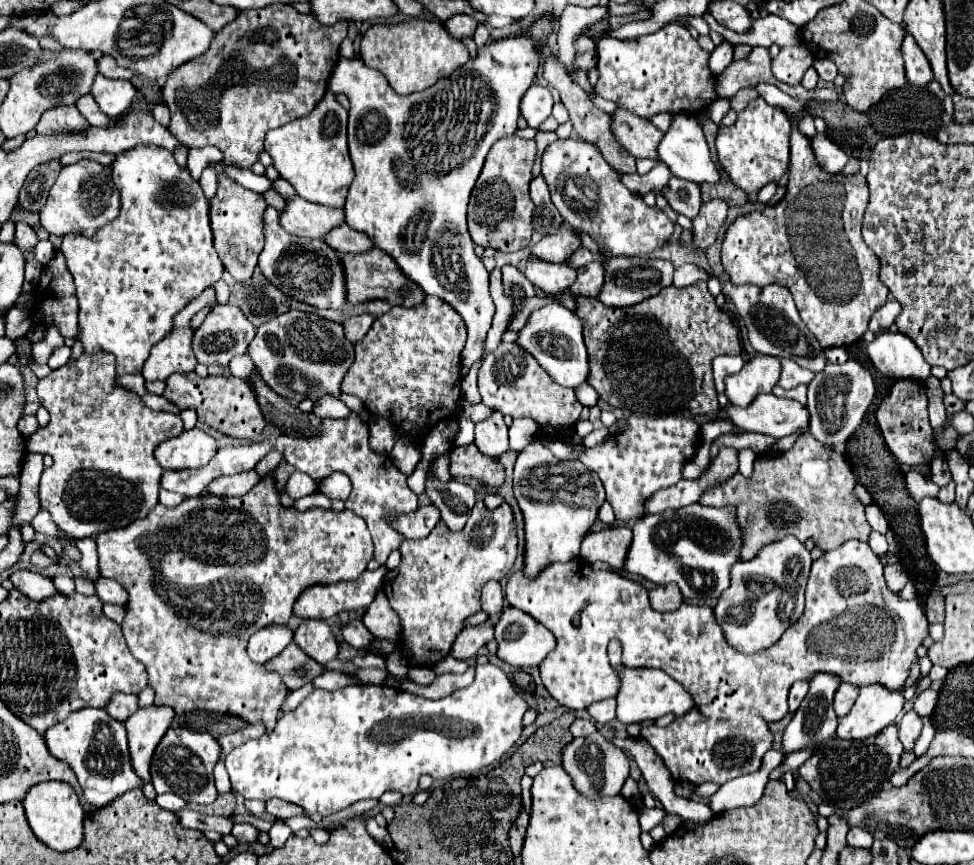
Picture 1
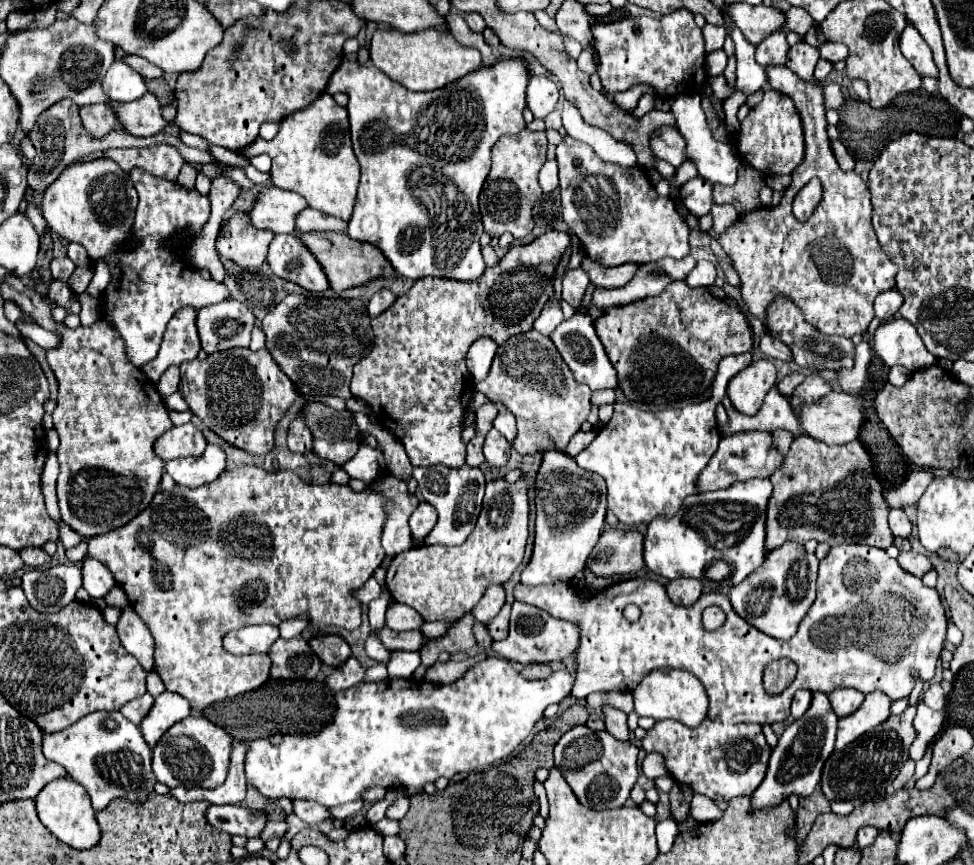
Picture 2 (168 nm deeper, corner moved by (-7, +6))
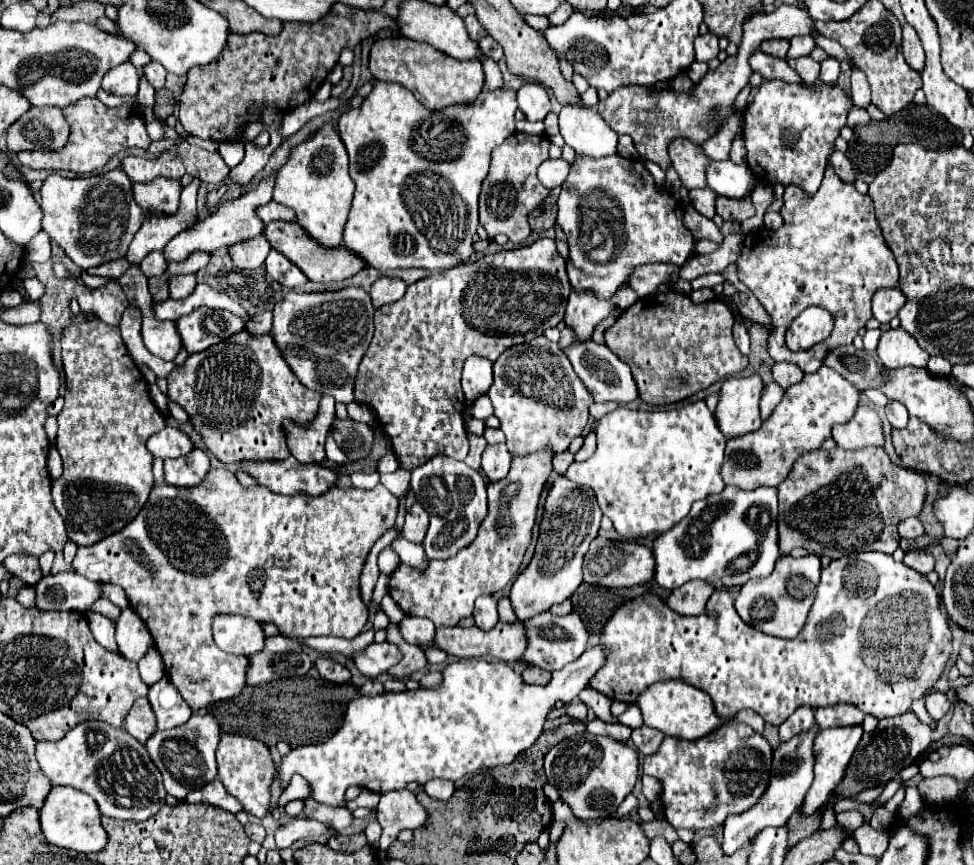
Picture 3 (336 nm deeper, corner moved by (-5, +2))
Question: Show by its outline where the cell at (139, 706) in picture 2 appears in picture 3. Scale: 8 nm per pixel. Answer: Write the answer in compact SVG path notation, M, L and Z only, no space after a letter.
M138 698L134 702L130 714L124 720L124 730L140 744L146 744L146 740L156 732L156 718L148 698Z

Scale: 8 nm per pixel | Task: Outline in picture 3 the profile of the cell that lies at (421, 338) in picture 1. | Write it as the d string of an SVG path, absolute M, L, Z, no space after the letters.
M540 238L530 246L484 254L476 262L460 264L446 272L434 272L410 284L402 300L376 310L376 332L360 362L354 396L356 402L368 404L376 412L378 422L390 436L392 448L404 468L414 470L436 454L444 454L454 460L464 460L468 456L462 408L452 408L452 404L464 402L460 374L466 358L482 356L494 362L506 348L530 342L546 328L558 326L564 320L570 290L566 260L558 254L554 240Z

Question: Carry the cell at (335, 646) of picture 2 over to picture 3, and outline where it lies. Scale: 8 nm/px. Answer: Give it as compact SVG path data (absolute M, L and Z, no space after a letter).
M322 656L322 658L316 660L316 668L318 668L318 674L324 680L330 680L334 684L346 684L350 680L350 672L344 666L336 664L334 660L330 660L326 656Z

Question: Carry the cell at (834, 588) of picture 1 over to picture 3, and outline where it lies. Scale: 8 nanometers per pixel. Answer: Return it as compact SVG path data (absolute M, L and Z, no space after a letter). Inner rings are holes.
M862 552L858 556L844 556L840 560L832 560L828 568L822 568L822 580L818 584L818 592L816 592L816 600L812 604L812 610L808 614L808 620L806 620L806 626L804 630L792 638L792 640L784 640L784 638L774 638L774 636L768 636L760 630L754 630L752 626L744 624L734 608L734 600L730 596L730 592L726 590L720 590L720 592L714 592L714 596L710 596L708 604L706 604L706 612L702 616L680 616L676 612L672 612L658 596L654 594L644 594L644 596L638 596L630 602L626 602L622 608L616 610L616 614L608 620L608 624L604 626L604 632L602 632L602 646L606 648L606 666L590 680L590 688L602 692L604 696L608 696L610 700L618 700L618 702L624 702L624 704L634 704L636 698L650 686L650 684L656 684L656 682L666 682L666 680L682 680L686 684L692 684L700 690L704 690L706 694L710 694L710 698L714 700L714 706L716 706L716 712L718 716L722 716L724 720L730 720L738 710L742 708L752 708L756 710L764 722L768 724L774 724L774 726L780 726L796 708L800 706L810 706L810 708L820 708L820 706L832 706L832 704L838 704L838 702L844 702L844 704L854 704L858 706L864 714L872 714L874 718L882 720L882 718L892 718L892 716L900 716L904 712L910 710L912 702L922 698L924 692L936 684L936 680L940 678L940 674L944 672L948 660L950 660L950 654L952 654L952 632L950 632L950 626L948 626L948 620L940 608L940 594L938 590L928 582L928 578L912 568L908 568L906 564L902 562L896 562L892 556L888 554L882 554L882 552ZM710 612L716 614L716 618L710 616Z

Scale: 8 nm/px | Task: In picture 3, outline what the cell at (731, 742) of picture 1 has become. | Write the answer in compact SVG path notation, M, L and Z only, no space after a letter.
M728 722L720 730L700 738L700 740L680 740L666 736L660 750L652 756L644 758L642 770L648 776L654 776L662 784L662 796L660 802L664 806L664 820L680 830L712 830L726 822L726 816L740 814L752 808L760 796L766 792L770 782L770 768L772 768L772 746L766 742L766 738L758 732L754 732L746 724Z

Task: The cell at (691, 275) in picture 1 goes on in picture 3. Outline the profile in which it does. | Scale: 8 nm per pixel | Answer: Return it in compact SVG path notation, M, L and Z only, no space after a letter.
M706 274L706 276L698 276L691 282L692 290L698 290L702 288L712 288L716 284L724 284L726 278L724 274Z

